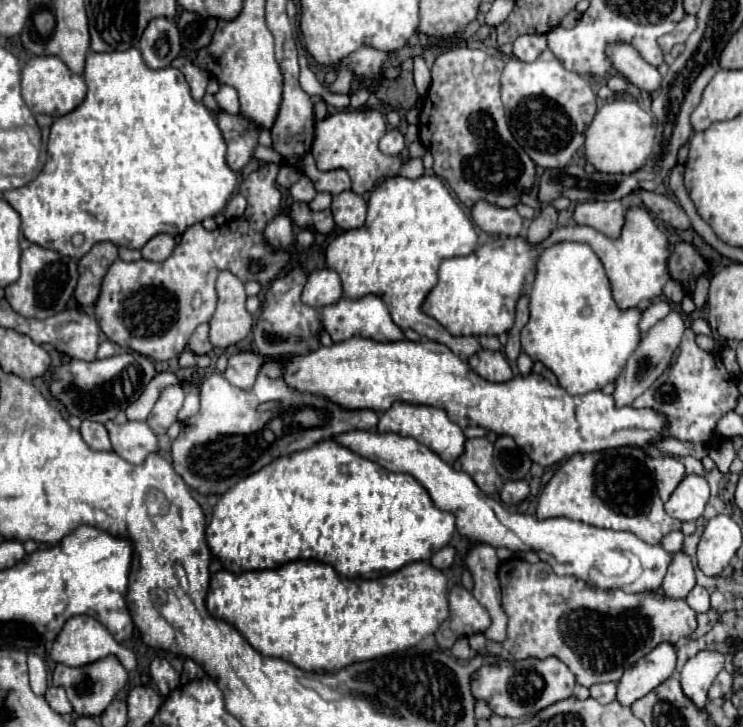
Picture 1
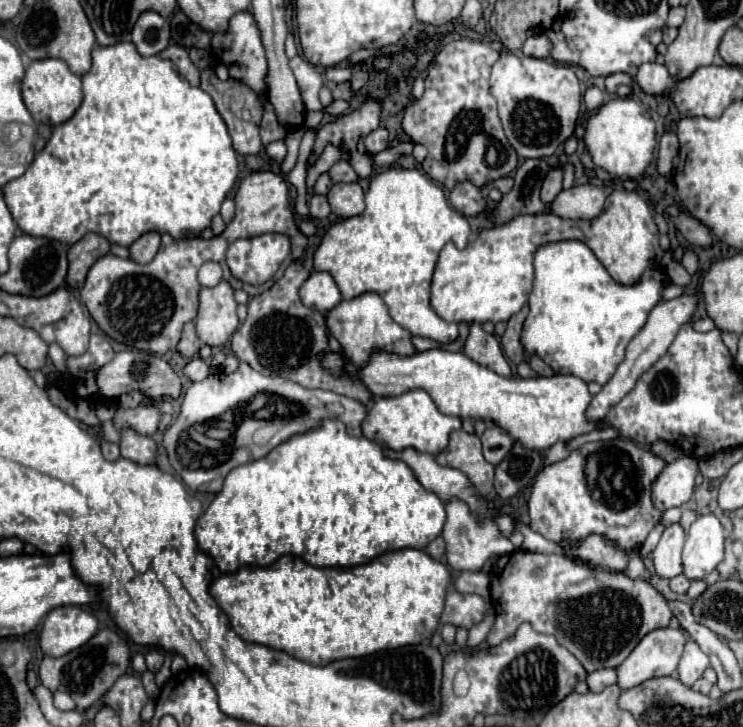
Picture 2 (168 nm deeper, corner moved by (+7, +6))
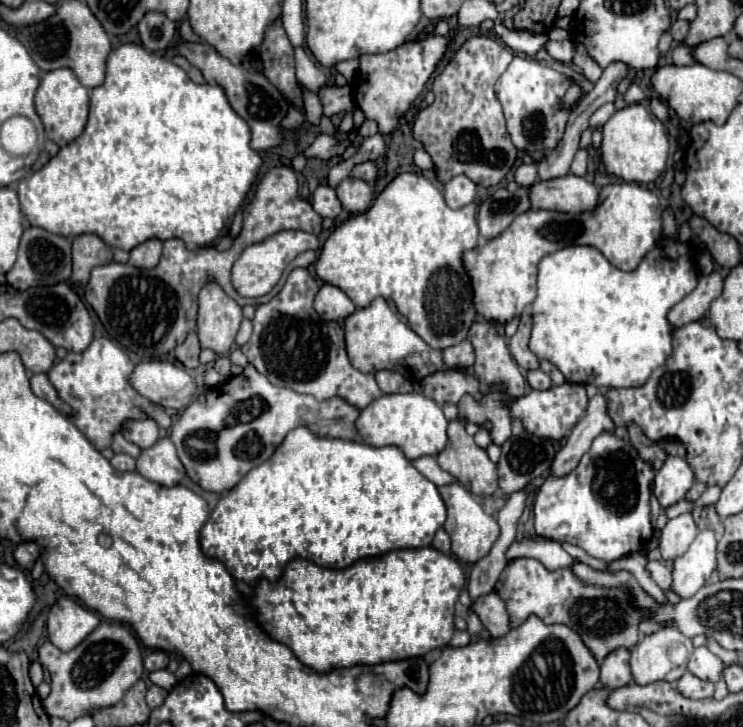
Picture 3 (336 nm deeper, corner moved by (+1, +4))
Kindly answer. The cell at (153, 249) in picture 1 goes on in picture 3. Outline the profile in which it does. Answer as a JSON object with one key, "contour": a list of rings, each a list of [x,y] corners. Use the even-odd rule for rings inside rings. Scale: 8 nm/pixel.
{"contour":[[[146,240],[130,252],[130,264],[138,268],[154,268],[162,256],[160,240]]]}

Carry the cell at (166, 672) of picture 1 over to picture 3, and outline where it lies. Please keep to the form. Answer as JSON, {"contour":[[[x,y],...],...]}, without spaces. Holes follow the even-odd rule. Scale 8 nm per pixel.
{"contour":[[[152,652],[144,658],[144,668],[148,672],[154,672],[154,670],[162,670],[168,666],[168,654],[166,652]]]}

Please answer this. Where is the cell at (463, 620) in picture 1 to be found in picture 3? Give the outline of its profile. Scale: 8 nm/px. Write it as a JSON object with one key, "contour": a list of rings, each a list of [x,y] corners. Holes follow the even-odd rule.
{"contour":[[[490,592],[482,598],[478,598],[472,604],[472,610],[478,614],[478,618],[482,620],[484,628],[490,632],[492,638],[500,638],[510,630],[506,604],[502,602],[502,598],[498,598],[496,592]]]}

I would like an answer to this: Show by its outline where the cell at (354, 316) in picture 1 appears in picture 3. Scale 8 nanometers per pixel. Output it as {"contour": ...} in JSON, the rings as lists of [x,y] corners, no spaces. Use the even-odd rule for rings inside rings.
{"contour":[[[376,298],[368,308],[358,308],[344,320],[346,330],[346,350],[354,368],[362,372],[392,370],[408,378],[410,382],[420,382],[422,378],[444,370],[442,352],[430,348],[418,334],[414,334],[398,316],[396,308],[384,298]]]}

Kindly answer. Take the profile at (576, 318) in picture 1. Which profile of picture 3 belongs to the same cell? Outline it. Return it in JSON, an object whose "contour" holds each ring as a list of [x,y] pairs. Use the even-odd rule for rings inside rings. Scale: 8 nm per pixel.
{"contour":[[[666,208],[662,212],[662,236],[658,240],[658,244],[654,246],[652,252],[648,252],[642,262],[636,266],[636,270],[632,272],[622,272],[618,270],[616,266],[612,266],[604,254],[592,246],[568,246],[568,248],[562,248],[558,252],[552,252],[548,256],[544,256],[538,264],[538,296],[536,300],[532,302],[532,338],[530,338],[530,350],[540,358],[540,360],[548,360],[552,362],[564,376],[568,382],[574,382],[574,384],[582,384],[582,386],[588,386],[588,384],[594,384],[598,388],[606,388],[606,386],[612,386],[612,388],[638,388],[642,386],[650,374],[658,368],[658,366],[664,366],[666,364],[666,358],[672,354],[672,324],[668,322],[668,312],[672,310],[674,304],[678,304],[686,294],[690,294],[694,288],[696,288],[696,282],[698,282],[698,268],[696,268],[696,262],[688,250],[686,244],[678,242],[678,226],[676,226],[676,220],[674,220],[674,212],[672,208]]]}

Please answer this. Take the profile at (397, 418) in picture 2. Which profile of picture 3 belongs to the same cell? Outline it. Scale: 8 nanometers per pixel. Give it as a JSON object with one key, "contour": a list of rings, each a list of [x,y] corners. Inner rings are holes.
{"contour":[[[416,392],[410,394],[384,394],[370,402],[358,416],[358,434],[362,442],[370,446],[398,446],[408,460],[420,456],[436,456],[444,450],[448,420],[442,414],[442,408]]]}

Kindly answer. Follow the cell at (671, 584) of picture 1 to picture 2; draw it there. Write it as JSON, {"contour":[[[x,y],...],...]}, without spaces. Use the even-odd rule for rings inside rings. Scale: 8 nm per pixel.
{"contour":[[[672,524],[664,530],[656,550],[652,552],[654,568],[660,578],[672,578],[682,574],[682,548],[684,548],[684,530],[680,524]]]}

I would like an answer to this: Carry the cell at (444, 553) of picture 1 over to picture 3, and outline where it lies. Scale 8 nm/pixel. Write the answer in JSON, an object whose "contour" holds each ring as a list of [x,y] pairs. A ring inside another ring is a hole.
{"contour":[[[440,528],[438,532],[436,532],[436,536],[434,536],[434,540],[432,540],[432,546],[436,548],[436,550],[442,550],[442,552],[450,552],[450,536],[446,534],[446,530],[444,528]]]}

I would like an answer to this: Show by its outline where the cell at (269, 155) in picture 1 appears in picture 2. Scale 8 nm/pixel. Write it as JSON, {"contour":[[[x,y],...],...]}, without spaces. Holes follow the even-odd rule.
{"contour":[[[346,160],[336,162],[336,164],[328,170],[328,174],[330,174],[330,178],[332,178],[334,184],[336,184],[336,182],[356,182],[356,180],[358,180],[356,172],[352,170],[352,166],[350,166]]]}

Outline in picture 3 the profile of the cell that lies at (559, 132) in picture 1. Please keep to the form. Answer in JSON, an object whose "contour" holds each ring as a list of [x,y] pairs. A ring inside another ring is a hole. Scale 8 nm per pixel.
{"contour":[[[514,56],[510,66],[496,82],[496,98],[502,104],[508,134],[512,144],[524,152],[548,152],[558,146],[564,136],[570,112],[560,104],[570,80],[566,74],[556,72],[536,60]]]}

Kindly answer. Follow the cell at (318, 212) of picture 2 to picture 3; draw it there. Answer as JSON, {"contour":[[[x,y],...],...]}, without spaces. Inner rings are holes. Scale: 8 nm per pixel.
{"contour":[[[320,184],[314,190],[312,206],[322,218],[336,218],[342,212],[342,204],[340,204],[340,200],[336,196],[336,190],[332,186],[328,186],[328,184]]]}

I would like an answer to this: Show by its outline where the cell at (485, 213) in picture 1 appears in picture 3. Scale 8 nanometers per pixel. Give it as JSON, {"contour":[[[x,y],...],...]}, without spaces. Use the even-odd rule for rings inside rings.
{"contour":[[[454,176],[450,182],[444,182],[444,200],[450,208],[462,208],[472,204],[476,196],[476,184],[466,176]]]}

